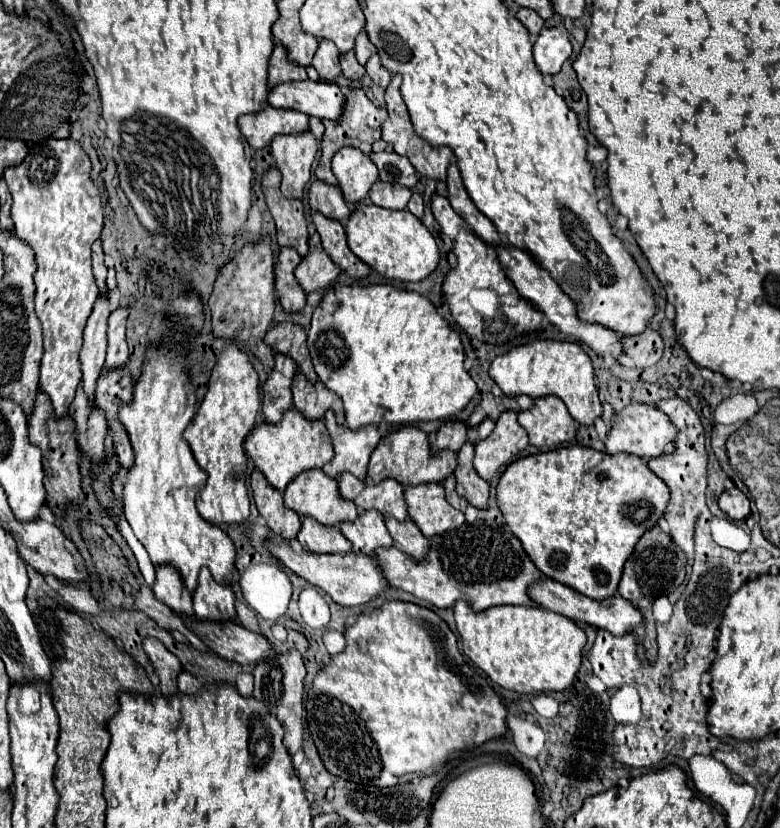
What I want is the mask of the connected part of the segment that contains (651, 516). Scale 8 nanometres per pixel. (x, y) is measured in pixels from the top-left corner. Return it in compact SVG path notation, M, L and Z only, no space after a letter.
M569 445L511 463L499 479L497 503L507 525L521 539L523 549L545 577L591 599L609 599L617 593L625 559L629 559L641 535L653 529L663 517L669 505L669 487L665 487L641 457L607 455L591 447Z

